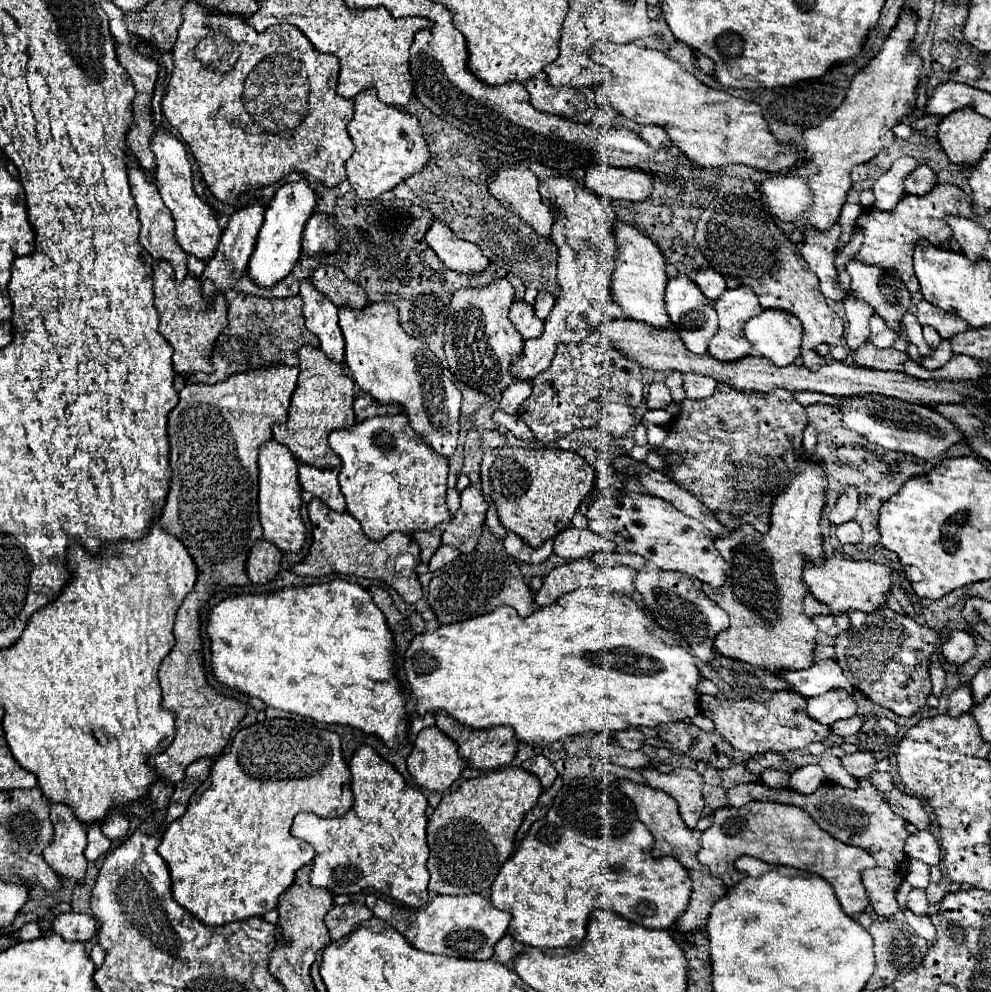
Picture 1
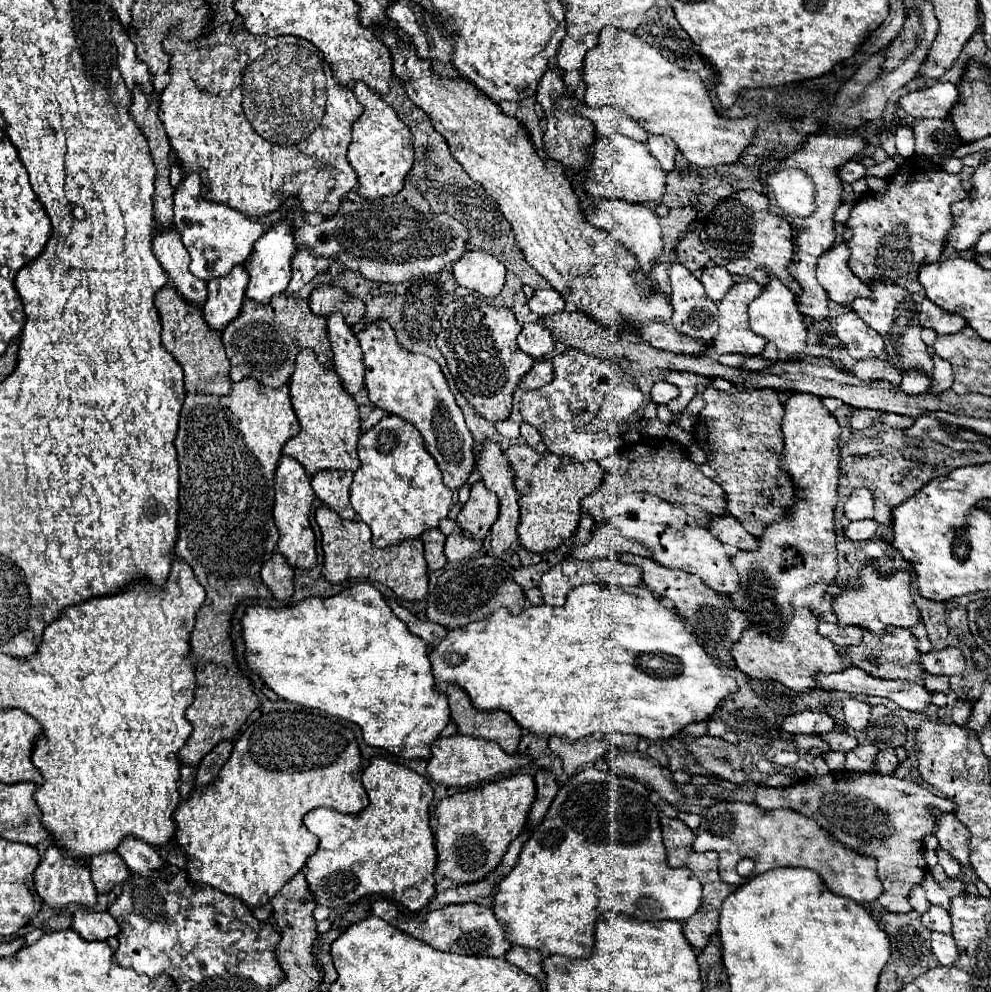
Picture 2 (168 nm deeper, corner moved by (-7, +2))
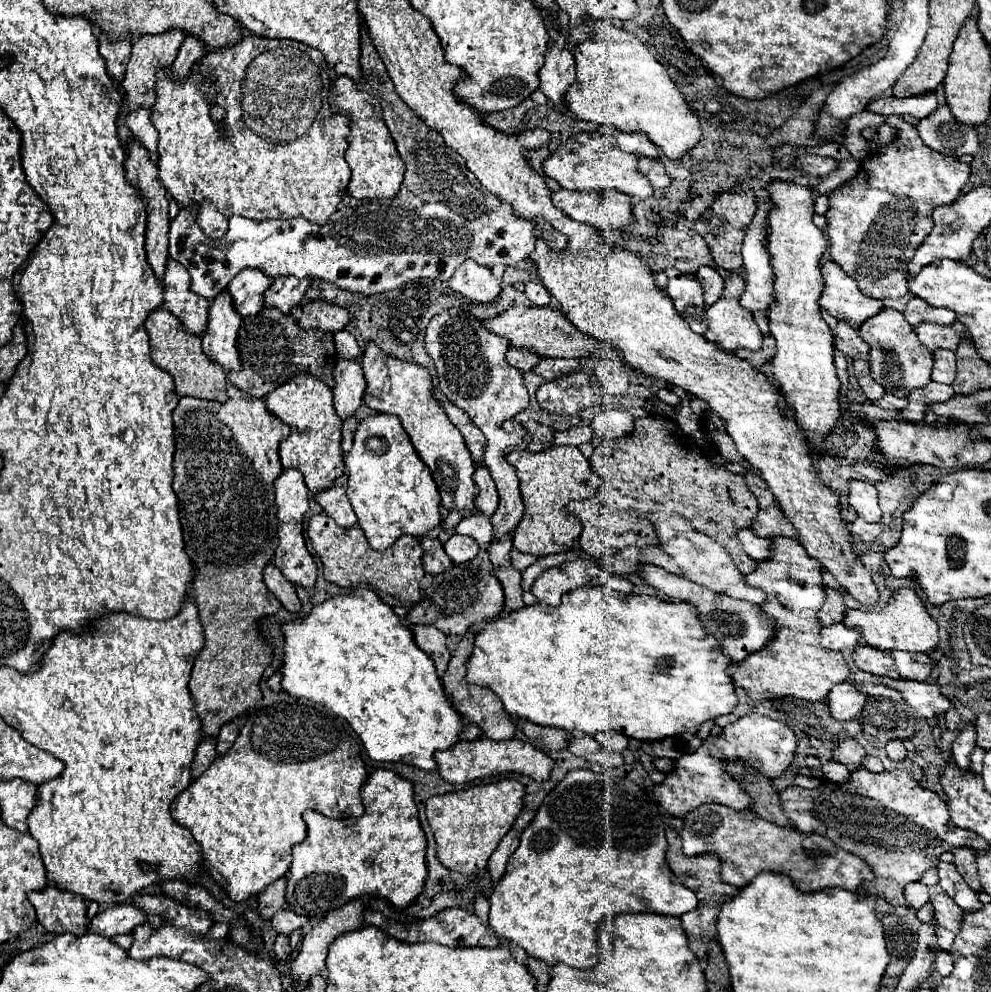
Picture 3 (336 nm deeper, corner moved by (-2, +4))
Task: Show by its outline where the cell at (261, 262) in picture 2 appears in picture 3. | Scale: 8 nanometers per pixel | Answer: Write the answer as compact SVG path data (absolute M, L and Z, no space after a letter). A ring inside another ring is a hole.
M243 269L243 273L239 273L239 277L235 277L235 281L231 281L225 291L231 295L235 311L241 317L251 317L261 311L263 291L271 283L273 281L267 281L263 273L255 273L255 269Z

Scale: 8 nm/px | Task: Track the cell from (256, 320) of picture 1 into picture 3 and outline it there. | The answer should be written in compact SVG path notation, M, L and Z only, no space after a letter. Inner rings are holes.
M261 309L259 315L243 319L237 345L243 369L239 373L229 373L229 381L251 397L263 399L275 387L287 383L299 373L311 373L333 389L333 367L337 363L333 333L317 329L303 331L295 323L293 315L279 313L279 309Z

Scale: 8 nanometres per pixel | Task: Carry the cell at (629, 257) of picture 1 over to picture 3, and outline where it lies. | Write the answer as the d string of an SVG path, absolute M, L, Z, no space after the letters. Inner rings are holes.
M551 187L551 199L557 209L567 217L587 223L597 229L623 229L633 223L631 197L615 189L597 191L567 191L563 187Z

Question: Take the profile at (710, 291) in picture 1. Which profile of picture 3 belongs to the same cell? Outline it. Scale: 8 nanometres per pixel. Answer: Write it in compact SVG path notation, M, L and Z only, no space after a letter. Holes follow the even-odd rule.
M699 267L695 277L699 279L699 283L705 289L705 303L713 305L719 299L721 289L723 289L723 279L721 279L719 271L713 267Z

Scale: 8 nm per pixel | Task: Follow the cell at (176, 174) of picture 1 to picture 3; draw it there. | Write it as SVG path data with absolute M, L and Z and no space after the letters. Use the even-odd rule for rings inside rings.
M501 201L493 211L485 211L473 219L465 219L443 203L425 203L417 209L385 207L379 203L363 203L359 207L341 207L335 213L335 225L311 225L307 219L271 219L271 221L251 221L239 215L229 219L229 231L221 241L213 241L203 235L195 223L195 209L181 209L173 219L169 229L169 257L181 263L191 275L191 291L205 297L213 303L217 293L221 293L227 283L241 269L259 269L267 277L297 277L297 279L321 279L331 281L339 289L347 289L363 295L379 295L401 287L407 281L415 279L439 279L449 281L455 269L465 261L473 259L485 267L497 265L517 265L523 259L529 259L535 251L535 243L545 239L549 249L559 253L567 247L567 237L555 231L543 217L523 219L515 215L513 207Z

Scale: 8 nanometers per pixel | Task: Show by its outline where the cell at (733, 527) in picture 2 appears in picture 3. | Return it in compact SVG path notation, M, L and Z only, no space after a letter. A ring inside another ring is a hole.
M741 529L739 531L739 541L745 549L745 553L755 559L755 561L765 561L771 557L771 539L763 539L763 537L757 537L751 529Z

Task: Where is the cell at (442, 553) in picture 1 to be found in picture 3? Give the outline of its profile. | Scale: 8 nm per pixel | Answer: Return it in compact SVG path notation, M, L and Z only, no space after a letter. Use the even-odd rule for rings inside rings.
M451 535L451 539L443 547L445 547L447 555L459 565L471 561L479 553L477 541L471 537L465 537L465 535Z

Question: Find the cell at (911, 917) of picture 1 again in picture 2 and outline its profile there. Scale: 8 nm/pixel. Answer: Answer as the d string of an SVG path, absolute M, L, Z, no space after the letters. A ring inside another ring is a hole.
M938 931L932 933L932 951L938 957L940 965L950 965L958 957L958 949L956 949L956 943L954 943L952 935L938 933Z

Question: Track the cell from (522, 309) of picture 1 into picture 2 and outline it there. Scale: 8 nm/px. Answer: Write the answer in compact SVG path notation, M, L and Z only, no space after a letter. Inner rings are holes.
M530 321L522 325L522 331L518 335L518 345L524 353L532 355L534 359L540 359L542 355L550 353L554 349L554 337L548 327L542 327L538 321Z

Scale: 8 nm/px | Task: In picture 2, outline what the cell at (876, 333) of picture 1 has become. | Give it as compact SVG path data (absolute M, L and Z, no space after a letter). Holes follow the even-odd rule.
M846 311L836 319L836 335L854 359L868 359L884 353L884 339L868 327L856 311Z

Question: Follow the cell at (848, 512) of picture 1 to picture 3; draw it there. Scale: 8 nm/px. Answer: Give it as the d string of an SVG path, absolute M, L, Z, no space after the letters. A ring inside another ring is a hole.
M851 481L849 505L869 523L877 523L883 517L883 511L877 503L877 489L869 481Z

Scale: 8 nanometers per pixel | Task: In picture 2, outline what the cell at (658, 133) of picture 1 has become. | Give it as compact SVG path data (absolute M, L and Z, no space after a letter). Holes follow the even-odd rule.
M648 135L648 147L650 153L660 161L664 171L672 171L674 169L674 157L678 153L676 143L672 143L672 139L666 139L666 135Z

